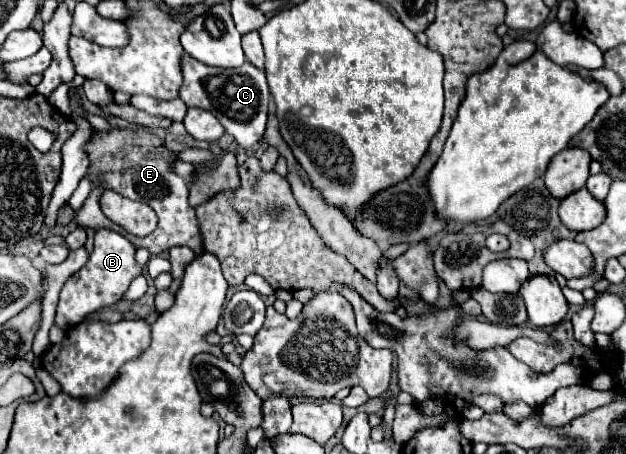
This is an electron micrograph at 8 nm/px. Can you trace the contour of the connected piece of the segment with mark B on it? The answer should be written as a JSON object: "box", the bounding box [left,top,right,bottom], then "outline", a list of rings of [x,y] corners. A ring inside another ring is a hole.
{"box":[55,229,141,329],"outline":[[[97,229],[89,261],[81,267],[81,271],[73,273],[73,277],[69,277],[61,289],[55,325],[61,329],[71,329],[77,323],[81,323],[87,315],[117,303],[125,295],[129,283],[139,273],[141,273],[141,265],[137,265],[137,261],[135,261],[133,243],[117,231]]]}

